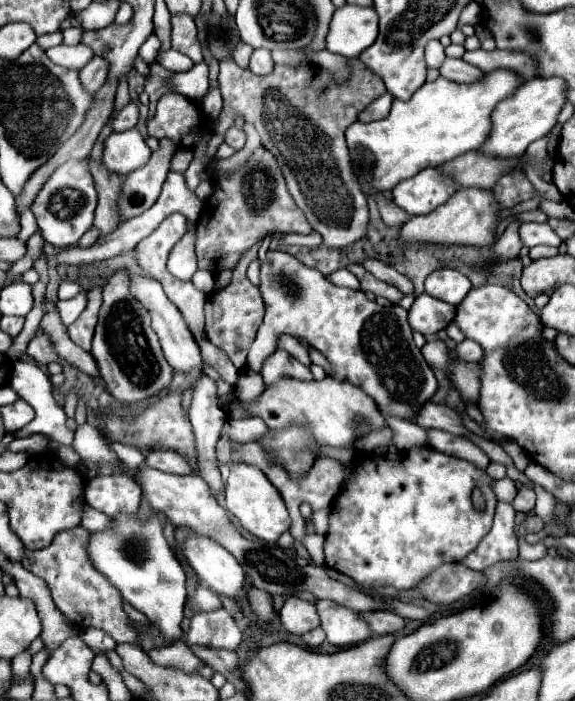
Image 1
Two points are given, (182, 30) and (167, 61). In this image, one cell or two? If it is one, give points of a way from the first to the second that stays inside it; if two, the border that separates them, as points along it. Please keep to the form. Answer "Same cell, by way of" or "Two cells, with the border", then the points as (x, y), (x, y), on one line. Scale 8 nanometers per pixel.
Two cells, with the border (172, 48), (175, 49), (175, 51), (178, 51), (179, 53), (184, 53), (185, 55), (187, 55), (187, 57), (190, 57), (194, 64)

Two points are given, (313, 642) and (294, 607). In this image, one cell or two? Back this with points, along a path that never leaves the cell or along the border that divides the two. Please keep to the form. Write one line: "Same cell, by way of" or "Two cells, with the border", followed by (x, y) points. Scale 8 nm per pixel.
Two cells, with the border (301, 636), (307, 634), (309, 631), (314, 631), (317, 627), (321, 626)

